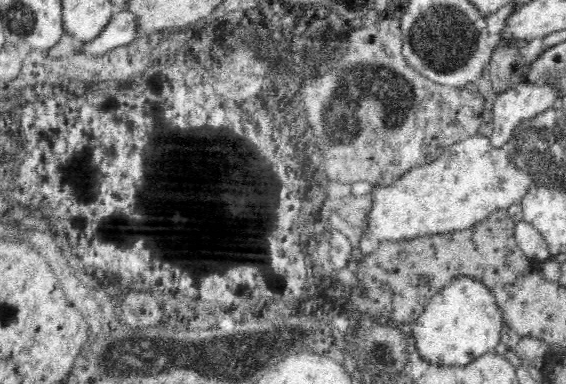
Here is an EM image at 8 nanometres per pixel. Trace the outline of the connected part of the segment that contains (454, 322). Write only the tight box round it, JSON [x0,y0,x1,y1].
[412,277,505,366]

